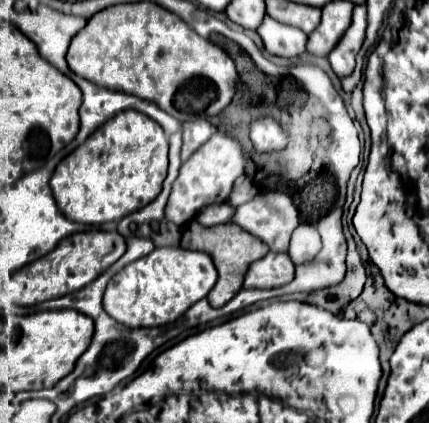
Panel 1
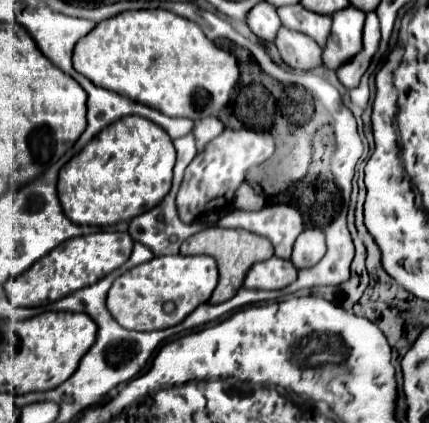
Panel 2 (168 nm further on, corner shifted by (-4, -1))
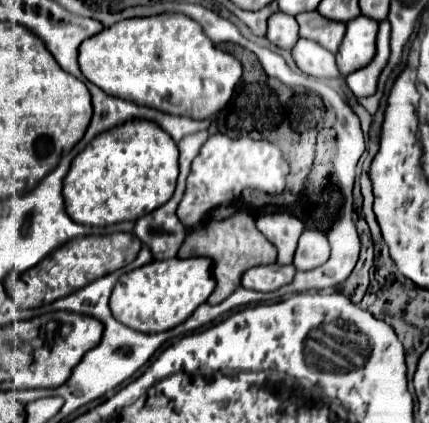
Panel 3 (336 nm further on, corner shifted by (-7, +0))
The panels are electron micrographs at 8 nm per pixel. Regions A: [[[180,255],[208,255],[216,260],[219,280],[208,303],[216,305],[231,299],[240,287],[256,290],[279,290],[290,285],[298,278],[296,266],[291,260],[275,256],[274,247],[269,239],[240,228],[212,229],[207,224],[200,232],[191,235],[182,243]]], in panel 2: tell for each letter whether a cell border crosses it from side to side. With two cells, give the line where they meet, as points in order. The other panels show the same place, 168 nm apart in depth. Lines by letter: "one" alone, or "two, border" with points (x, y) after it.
A: two, border (274, 256), (269, 256), (264, 260), (256, 262), (247, 271), (242, 281), (243, 285)

